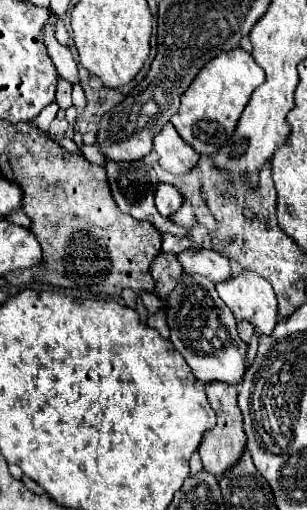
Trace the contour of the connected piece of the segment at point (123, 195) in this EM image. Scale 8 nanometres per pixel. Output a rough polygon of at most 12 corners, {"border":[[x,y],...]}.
{"border":[[106,159],[116,205],[150,221],[160,233],[188,229],[160,217],[154,205],[158,177],[144,159]]}

